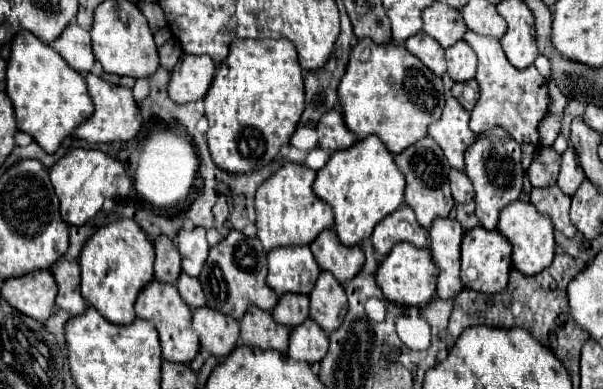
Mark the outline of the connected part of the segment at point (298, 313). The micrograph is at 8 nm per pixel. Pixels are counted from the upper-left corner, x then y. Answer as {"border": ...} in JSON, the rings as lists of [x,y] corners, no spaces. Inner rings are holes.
{"border":[[[297,293],[281,297],[271,313],[277,323],[287,327],[297,327],[309,317],[309,297]]]}

